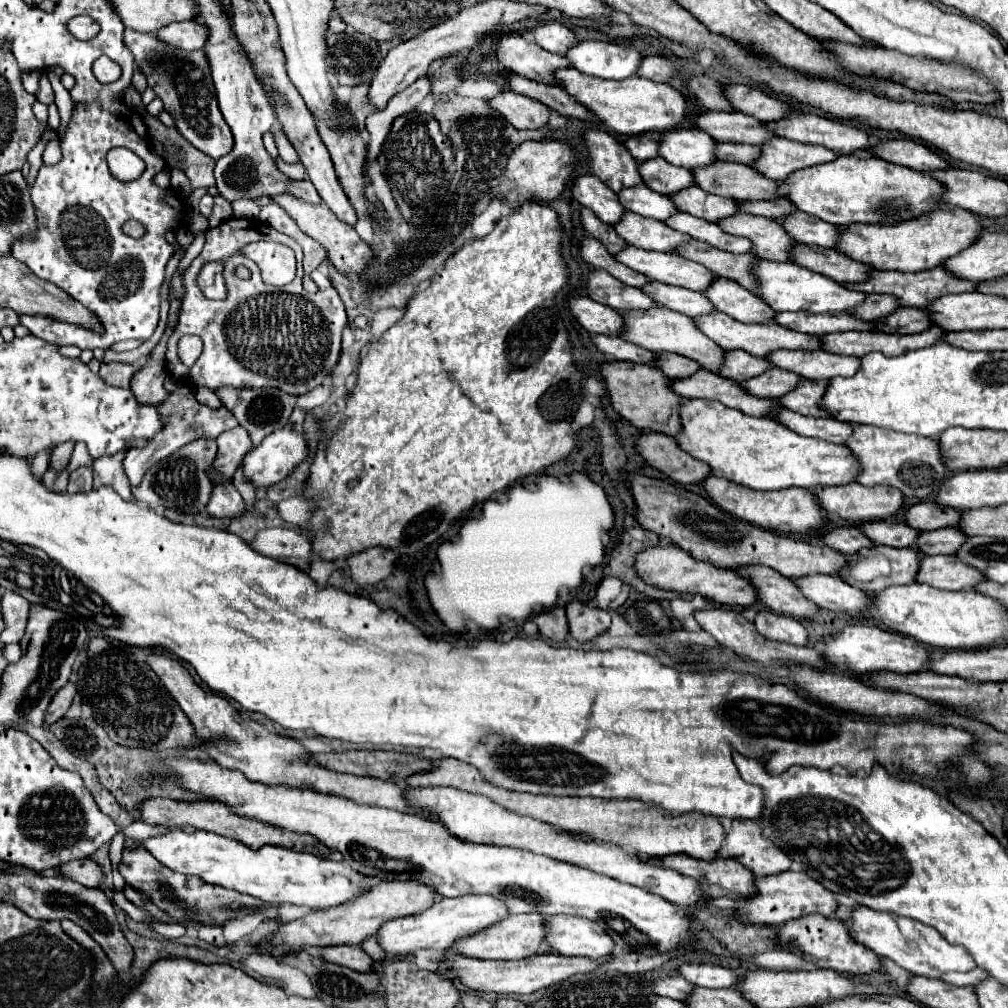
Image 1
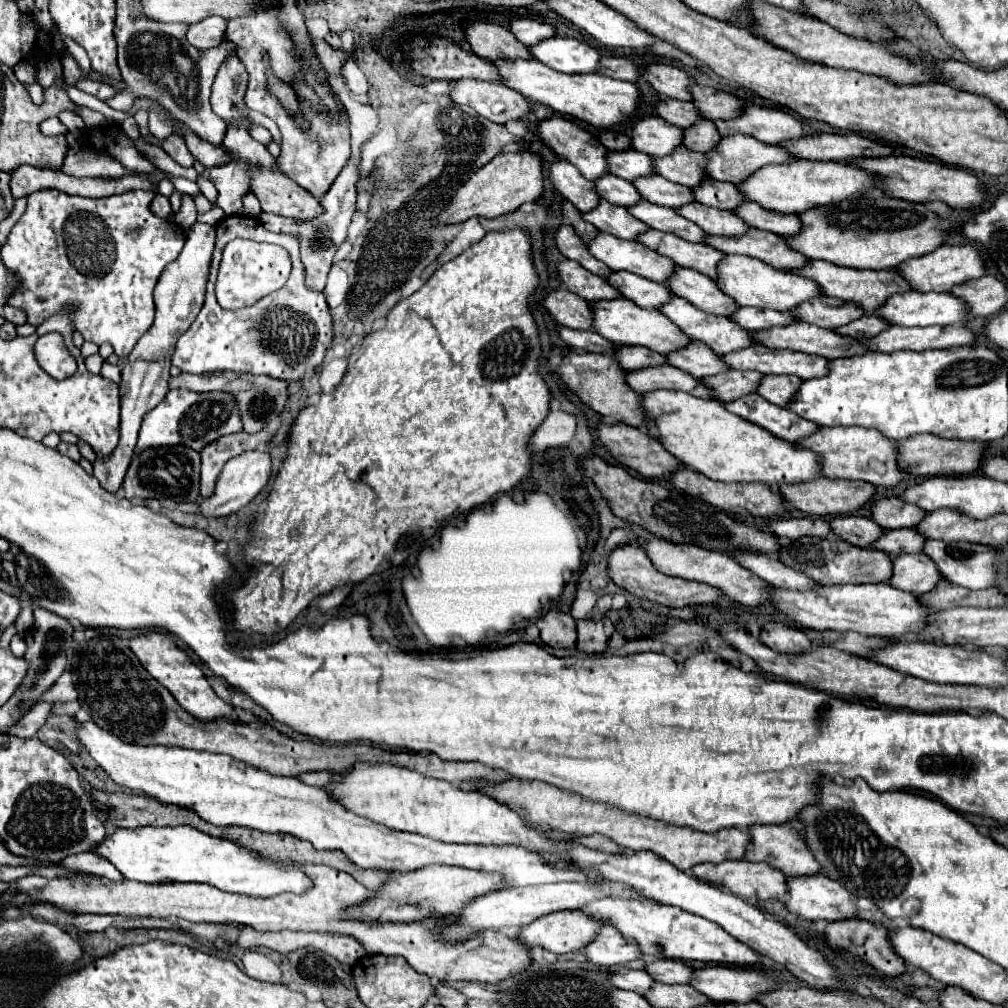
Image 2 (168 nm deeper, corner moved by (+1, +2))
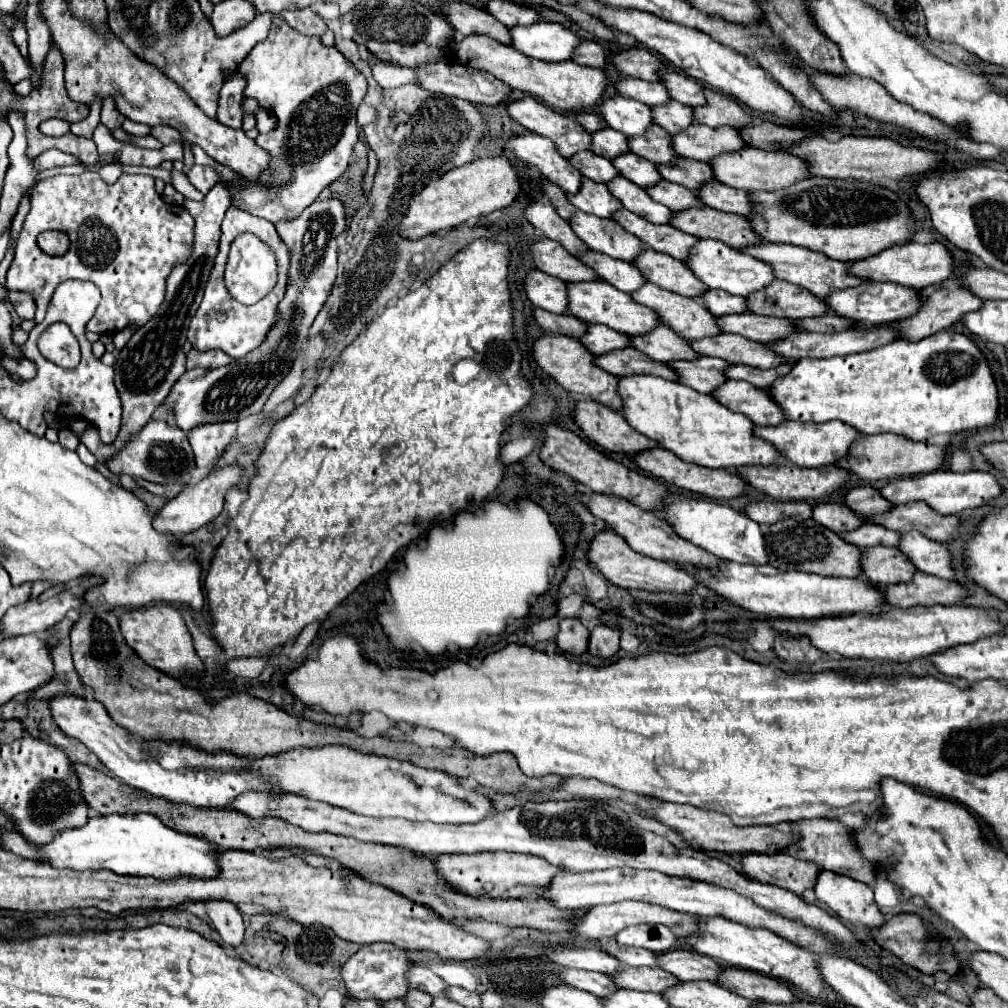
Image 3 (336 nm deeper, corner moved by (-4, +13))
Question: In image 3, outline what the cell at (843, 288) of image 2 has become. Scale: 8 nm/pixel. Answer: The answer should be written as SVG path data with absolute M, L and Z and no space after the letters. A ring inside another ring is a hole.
M761 241L759 245L749 245L749 247L743 247L743 253L751 255L751 257L757 257L759 261L771 265L773 273L777 279L783 279L783 281L789 281L789 283L795 283L807 291L811 291L813 295L819 295L821 297L827 297L831 291L835 289L847 289L847 287L857 287L861 283L865 283L863 279L857 279L857 277L851 277L847 273L847 265L849 263L843 263L843 261L835 261L835 259L829 259L825 257L823 253L815 253L815 251L807 251L807 249L799 249L797 245L783 245L783 243L767 243L767 241Z

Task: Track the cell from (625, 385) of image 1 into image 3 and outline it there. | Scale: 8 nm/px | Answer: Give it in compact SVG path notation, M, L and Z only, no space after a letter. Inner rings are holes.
M545 333L533 343L533 359L565 391L569 391L573 395L583 395L583 397L593 399L597 403L603 403L603 405L611 407L613 411L621 409L621 405L619 405L621 399L617 395L617 377L599 369L597 365L593 365L595 355L589 353L577 339L571 339L565 335L547 335Z

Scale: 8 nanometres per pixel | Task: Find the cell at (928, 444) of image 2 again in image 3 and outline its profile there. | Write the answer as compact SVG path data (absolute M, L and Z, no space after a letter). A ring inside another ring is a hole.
M891 433L883 435L861 435L853 441L849 455L843 461L837 461L835 465L857 475L859 479L877 481L877 479L895 479L895 477L911 477L927 471L935 471L943 465L945 459L945 447L941 445L929 445L923 441L909 441Z

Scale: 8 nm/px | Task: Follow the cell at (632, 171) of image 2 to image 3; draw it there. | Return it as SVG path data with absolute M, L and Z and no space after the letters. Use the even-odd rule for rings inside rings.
M601 129L597 133L591 135L591 151L605 157L605 159L613 159L621 153L627 153L627 137L623 137L623 133L615 131L615 129Z

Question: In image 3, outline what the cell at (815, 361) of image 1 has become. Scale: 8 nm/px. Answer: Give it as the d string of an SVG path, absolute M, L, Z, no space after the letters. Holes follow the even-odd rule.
M719 333L719 337L705 337L703 341L689 341L691 349L699 355L719 357L733 365L751 365L757 369L771 369L785 363L783 357L771 353L765 345L749 341L741 335Z

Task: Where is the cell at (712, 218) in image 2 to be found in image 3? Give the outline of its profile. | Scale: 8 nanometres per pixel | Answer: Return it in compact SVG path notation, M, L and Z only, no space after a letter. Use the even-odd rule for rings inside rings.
M659 181L659 185L645 189L645 191L653 201L667 205L671 211L681 211L681 209L687 209L693 205L701 205L693 191L689 191L687 187L675 185L671 181Z

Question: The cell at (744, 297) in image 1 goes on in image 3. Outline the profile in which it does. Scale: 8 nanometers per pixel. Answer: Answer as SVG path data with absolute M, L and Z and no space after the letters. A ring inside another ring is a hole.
M645 249L643 253L639 253L633 263L649 283L667 291L685 297L697 297L703 293L703 289L707 291L707 287L687 269L683 261L667 257L653 249Z

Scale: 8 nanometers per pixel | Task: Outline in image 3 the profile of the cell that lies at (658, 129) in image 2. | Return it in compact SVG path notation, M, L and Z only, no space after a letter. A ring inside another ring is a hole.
M615 95L603 99L597 107L597 113L603 117L607 127L621 131L623 135L641 135L647 127L653 125L651 107L643 105L641 101L627 99L623 95Z

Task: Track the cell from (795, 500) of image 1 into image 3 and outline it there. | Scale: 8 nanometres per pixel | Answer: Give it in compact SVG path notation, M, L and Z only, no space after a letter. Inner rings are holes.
M653 447L653 449L645 449L641 453L637 453L633 457L635 465L641 469L641 471L647 471L651 477L659 479L659 481L665 481L665 483L671 483L679 489L687 489L687 491L693 491L693 493L701 493L705 497L711 497L711 499L733 499L733 497L739 497L745 493L745 487L747 483L735 475L735 473L729 473L725 469L707 469L707 467L699 467L699 465L693 465L693 463L685 463L681 461L675 453L667 451L667 449L661 449L661 447Z

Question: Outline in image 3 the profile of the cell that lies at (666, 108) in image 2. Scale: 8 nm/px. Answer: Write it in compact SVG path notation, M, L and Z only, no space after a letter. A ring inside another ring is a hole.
M623 77L613 85L619 95L637 99L645 105L661 105L661 103L669 101L669 93L667 93L665 85L659 81L649 83L649 81L641 81L641 79L633 79L633 77Z

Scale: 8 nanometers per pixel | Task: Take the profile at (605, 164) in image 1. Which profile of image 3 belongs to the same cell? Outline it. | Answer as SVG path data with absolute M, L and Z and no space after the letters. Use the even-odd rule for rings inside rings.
M533 97L511 101L507 105L507 113L525 129L551 139L563 157L589 149L591 133L587 133L571 115L557 113Z

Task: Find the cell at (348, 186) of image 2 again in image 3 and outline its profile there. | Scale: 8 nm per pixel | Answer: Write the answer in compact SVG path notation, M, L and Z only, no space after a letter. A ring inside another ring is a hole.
M319 197L315 203L311 203L297 219L293 221L281 221L277 223L277 233L279 237L283 237L283 243L291 249L291 267L289 267L289 285L287 285L287 293L283 297L283 303L279 303L279 321L275 321L275 329L271 329L271 333L267 333L263 345L259 345L259 349L253 349L251 353L247 353L247 357L241 359L233 359L231 365L219 367L219 369L191 369L185 371L177 383L173 385L171 393L165 399L165 405L169 409L171 421L173 425L177 425L181 431L189 431L195 425L201 423L217 423L217 421L237 421L237 415L251 415L251 413L259 413L267 401L267 397L271 395L271 391L283 381L283 377L291 371L301 343L307 337L315 317L319 315L323 303L327 301L331 287L335 283L337 277L337 241L335 237L341 235L347 227L345 221L345 211L343 211L343 203L335 197Z

